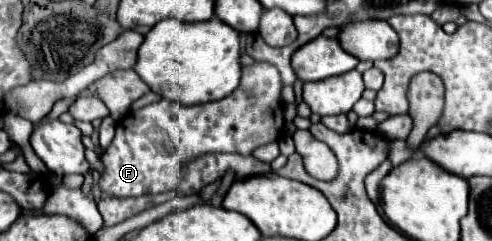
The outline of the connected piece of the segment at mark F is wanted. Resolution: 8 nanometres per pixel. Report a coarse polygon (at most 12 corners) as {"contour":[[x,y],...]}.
{"contour":[[272,64],[218,102],[160,100],[116,122],[100,188],[176,190],[200,154],[282,134]]}

